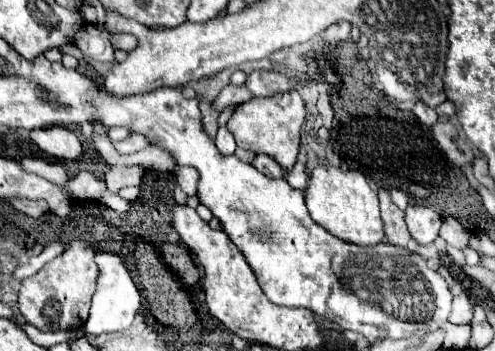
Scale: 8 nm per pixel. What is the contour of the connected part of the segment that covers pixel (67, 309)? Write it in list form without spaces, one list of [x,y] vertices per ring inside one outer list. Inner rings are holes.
[[[73,240],[65,246],[63,254],[45,264],[35,276],[21,282],[19,310],[27,324],[39,330],[79,330],[87,322],[91,294],[95,294],[95,282],[99,278],[99,266],[95,266],[95,246],[89,240]]]

